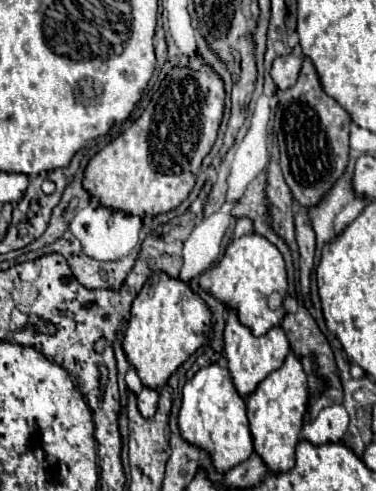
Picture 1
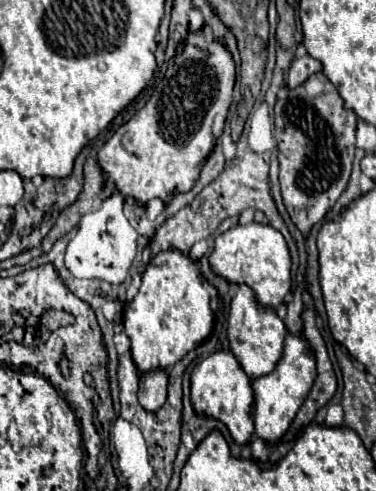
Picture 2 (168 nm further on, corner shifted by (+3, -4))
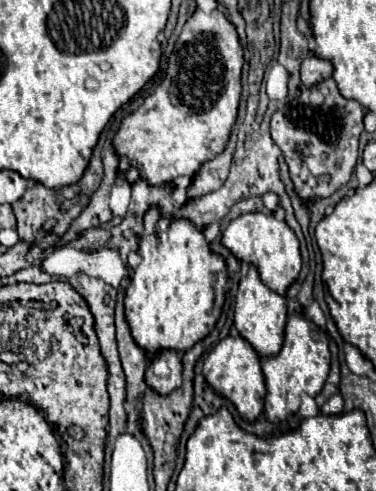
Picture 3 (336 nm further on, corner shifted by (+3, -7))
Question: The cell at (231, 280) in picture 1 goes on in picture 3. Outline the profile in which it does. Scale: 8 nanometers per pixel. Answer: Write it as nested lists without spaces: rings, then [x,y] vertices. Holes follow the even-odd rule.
[[[256,212],[256,214],[242,214],[236,220],[228,224],[228,228],[222,234],[222,244],[240,260],[252,264],[260,280],[276,294],[286,294],[288,286],[296,280],[300,272],[300,250],[298,250],[298,238],[294,232],[286,226],[286,222],[280,222],[272,218],[272,214]]]

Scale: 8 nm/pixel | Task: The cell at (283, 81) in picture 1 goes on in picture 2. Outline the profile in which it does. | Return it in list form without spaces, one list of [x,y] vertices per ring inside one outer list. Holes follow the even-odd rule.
[[[310,55],[294,59],[290,65],[290,73],[288,73],[288,87],[294,89],[294,87],[302,85],[312,73],[318,73],[318,71],[322,71],[322,63],[312,59]]]

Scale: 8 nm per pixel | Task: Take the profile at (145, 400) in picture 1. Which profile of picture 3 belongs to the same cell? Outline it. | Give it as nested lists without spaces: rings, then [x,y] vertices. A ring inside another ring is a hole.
[[[164,350],[158,356],[154,356],[150,366],[146,368],[144,380],[154,392],[158,392],[162,396],[174,392],[182,384],[182,358],[180,358],[180,354],[174,350]]]

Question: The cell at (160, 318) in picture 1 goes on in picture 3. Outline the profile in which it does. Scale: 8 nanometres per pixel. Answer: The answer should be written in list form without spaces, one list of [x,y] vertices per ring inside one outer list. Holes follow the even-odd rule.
[[[150,208],[144,214],[144,234],[140,240],[142,262],[136,266],[130,286],[126,290],[124,308],[126,320],[136,344],[152,354],[160,348],[172,348],[186,352],[198,340],[208,334],[208,326],[214,322],[214,278],[226,276],[224,258],[210,252],[208,242],[200,228],[188,220],[174,220],[168,232],[158,230],[160,210]]]

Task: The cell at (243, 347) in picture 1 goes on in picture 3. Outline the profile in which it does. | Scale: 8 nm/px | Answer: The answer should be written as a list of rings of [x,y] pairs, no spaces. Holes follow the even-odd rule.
[[[250,268],[246,278],[240,282],[238,286],[238,294],[236,294],[236,306],[234,306],[234,328],[238,330],[238,334],[262,356],[276,356],[276,352],[280,352],[282,342],[284,342],[284,326],[288,320],[288,308],[286,308],[286,298],[268,290],[256,268]]]

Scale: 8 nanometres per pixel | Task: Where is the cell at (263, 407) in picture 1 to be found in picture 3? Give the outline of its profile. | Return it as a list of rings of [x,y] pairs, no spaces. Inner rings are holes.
[[[294,312],[290,316],[284,332],[286,334],[284,334],[282,350],[276,356],[266,358],[262,362],[262,372],[264,372],[264,380],[266,380],[266,390],[268,390],[264,414],[270,422],[284,422],[288,416],[298,412],[302,394],[316,396],[322,390],[328,370],[330,370],[328,338],[316,324],[306,320],[302,312]]]

